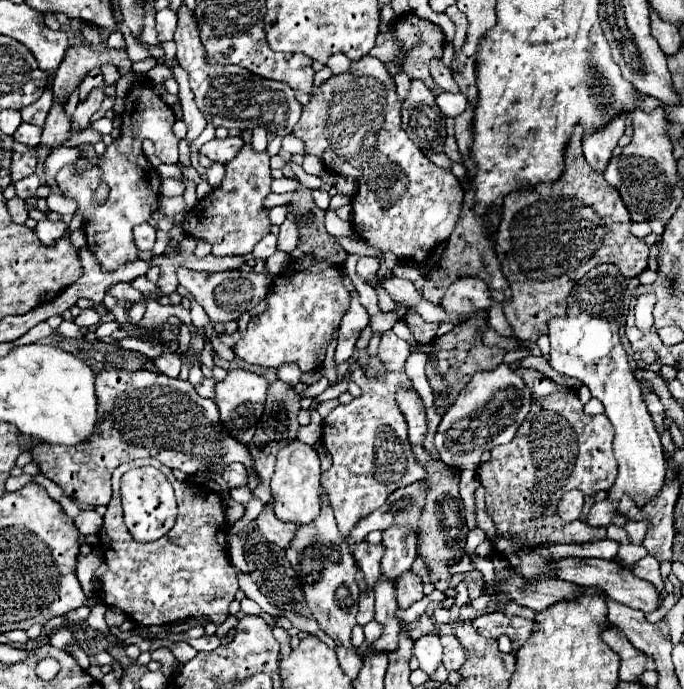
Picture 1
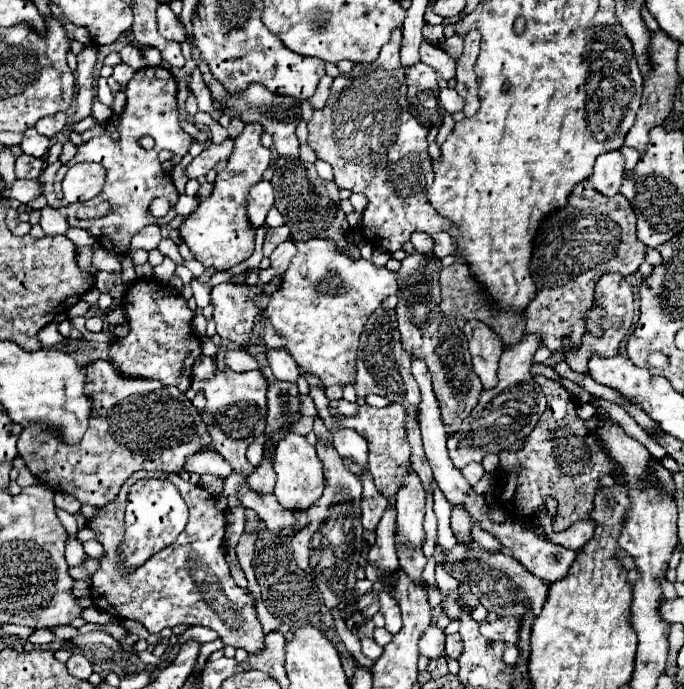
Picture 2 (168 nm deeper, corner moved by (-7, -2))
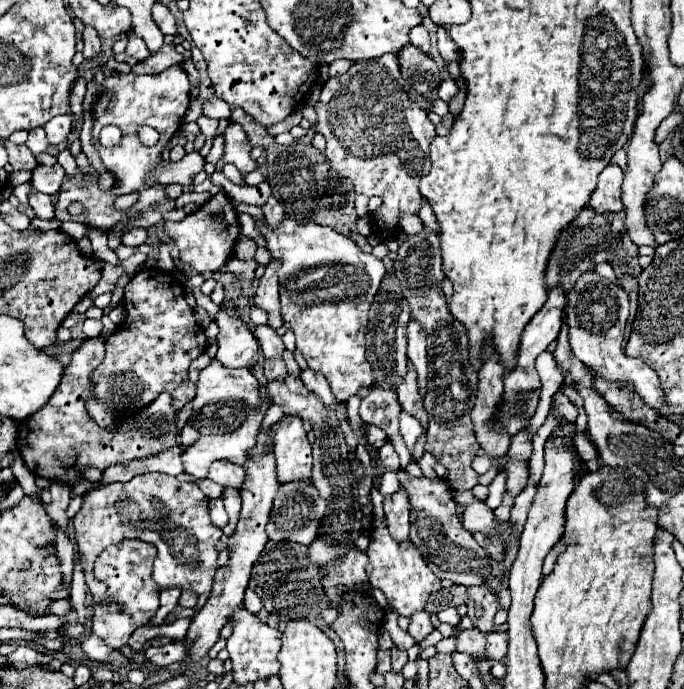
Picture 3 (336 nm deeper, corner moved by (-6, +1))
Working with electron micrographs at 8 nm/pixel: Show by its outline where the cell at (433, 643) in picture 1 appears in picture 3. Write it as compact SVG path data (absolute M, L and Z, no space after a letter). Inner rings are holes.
M419 610L419 612L411 614L409 620L411 620L411 622L409 622L409 630L407 630L407 632L409 632L417 642L421 642L425 636L429 636L429 634L433 632L433 626L431 626L431 620L429 620L429 612Z

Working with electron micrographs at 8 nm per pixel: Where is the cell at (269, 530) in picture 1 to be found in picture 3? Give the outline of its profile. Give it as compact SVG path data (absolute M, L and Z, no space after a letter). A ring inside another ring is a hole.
M217 460L211 464L209 470L209 480L225 486L225 488L239 488L243 486L243 466L233 464L229 460Z

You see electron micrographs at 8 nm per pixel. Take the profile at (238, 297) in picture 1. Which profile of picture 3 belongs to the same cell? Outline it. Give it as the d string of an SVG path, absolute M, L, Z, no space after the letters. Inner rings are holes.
M225 308L217 312L215 320L219 324L219 350L215 354L215 360L221 362L225 368L255 366L259 356L259 342L249 326L241 318L229 316Z

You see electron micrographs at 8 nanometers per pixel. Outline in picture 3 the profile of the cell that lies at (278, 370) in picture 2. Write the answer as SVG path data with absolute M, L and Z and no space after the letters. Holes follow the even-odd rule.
M267 324L255 326L255 328L253 328L253 334L255 334L255 338L259 340L265 358L277 358L277 356L283 356L283 352L285 352L283 338L281 338L271 326L267 326Z

